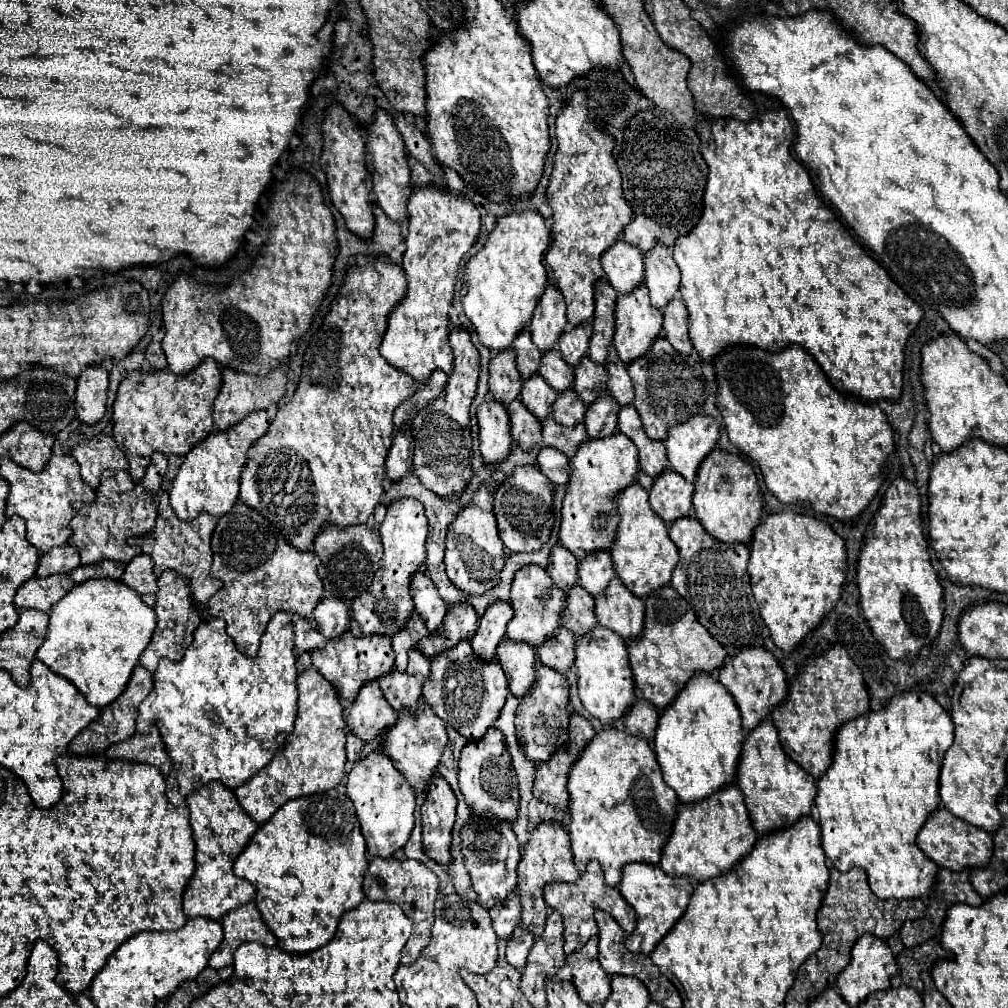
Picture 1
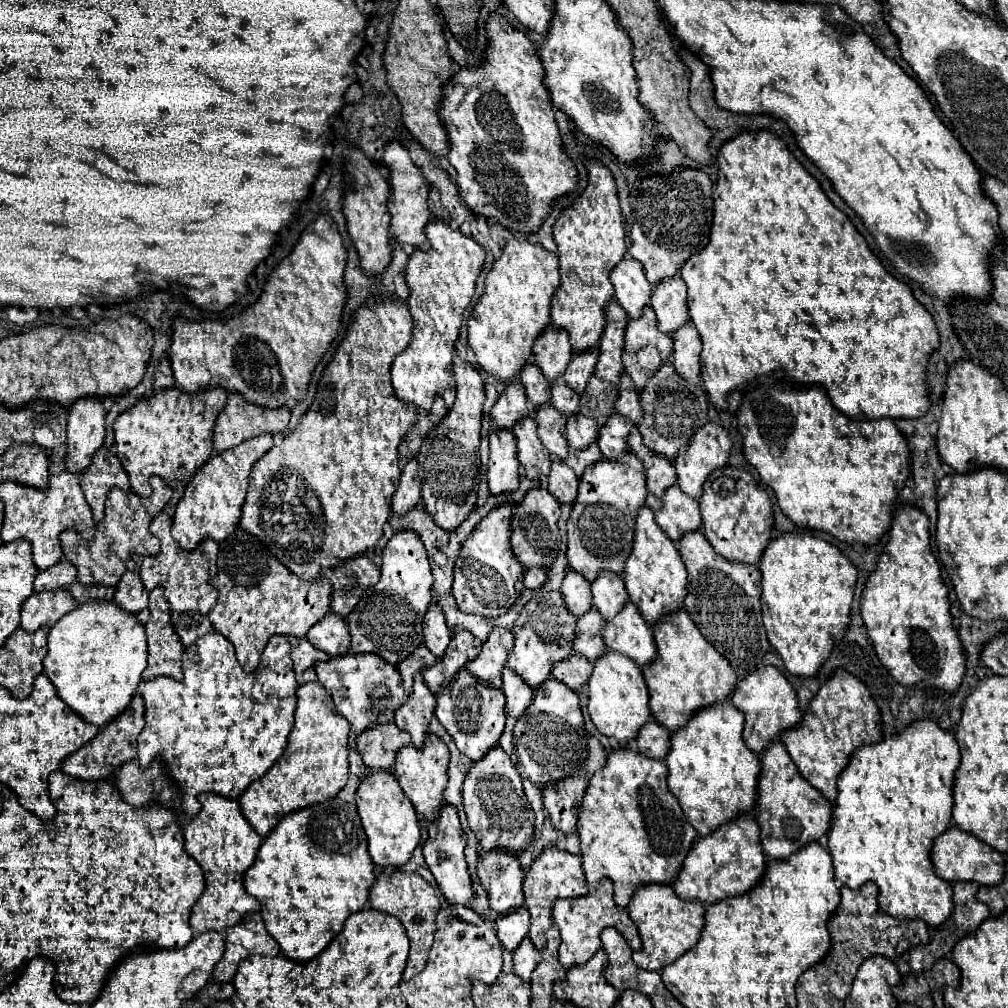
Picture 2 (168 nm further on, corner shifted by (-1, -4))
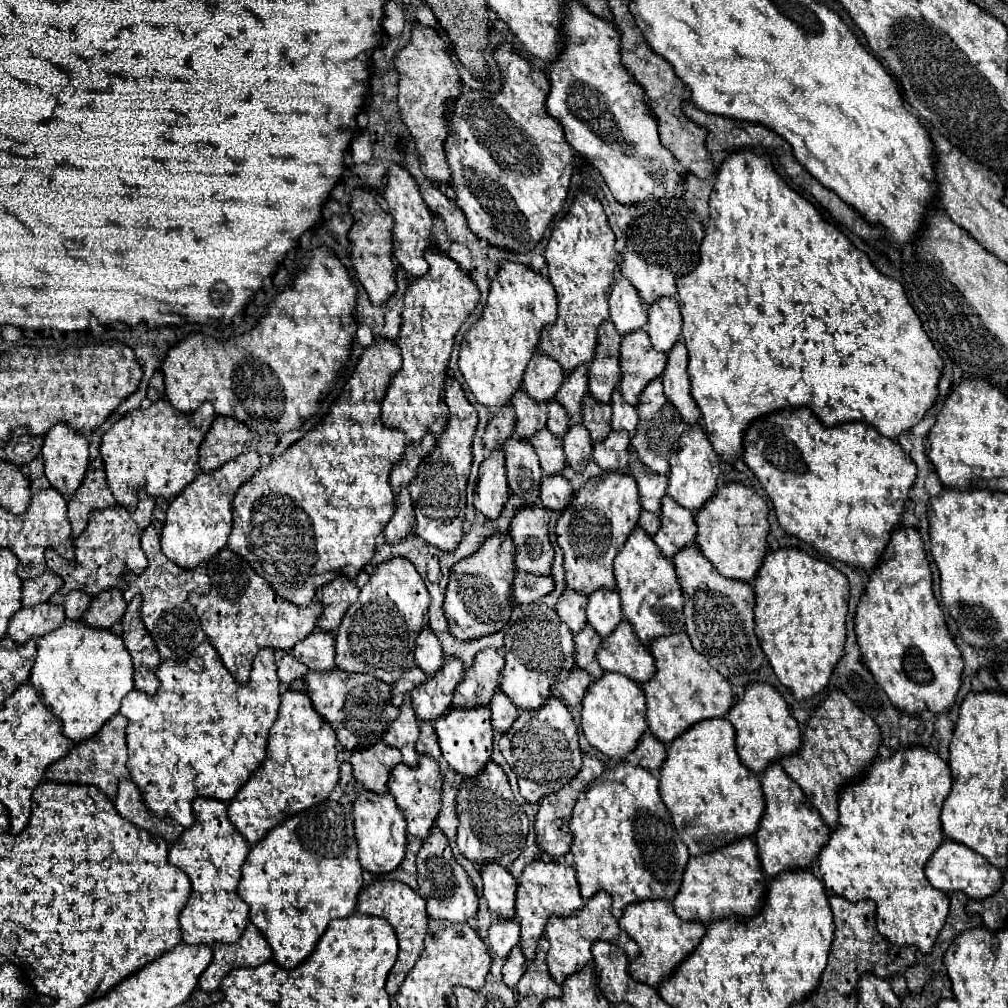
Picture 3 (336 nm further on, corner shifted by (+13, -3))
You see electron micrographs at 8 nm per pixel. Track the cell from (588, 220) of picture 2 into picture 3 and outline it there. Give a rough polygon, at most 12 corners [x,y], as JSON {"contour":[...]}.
{"contour":[[579,191],[545,247],[557,321],[539,351],[565,371],[609,319],[615,235]]}

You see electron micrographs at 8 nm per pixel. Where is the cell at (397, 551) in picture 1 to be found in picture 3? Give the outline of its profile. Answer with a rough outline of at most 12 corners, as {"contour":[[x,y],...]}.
{"contour":[[383,561],[337,629],[335,665],[397,681],[429,591]]}

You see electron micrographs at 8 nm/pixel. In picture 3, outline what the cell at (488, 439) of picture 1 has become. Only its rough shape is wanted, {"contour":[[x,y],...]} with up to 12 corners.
{"contour":[[503,449],[479,467],[475,505],[495,519],[509,497]]}

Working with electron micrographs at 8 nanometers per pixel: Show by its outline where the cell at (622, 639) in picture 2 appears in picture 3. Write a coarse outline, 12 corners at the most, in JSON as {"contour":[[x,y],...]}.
{"contour":[[627,621],[601,641],[605,671],[637,683],[651,679],[653,655]]}

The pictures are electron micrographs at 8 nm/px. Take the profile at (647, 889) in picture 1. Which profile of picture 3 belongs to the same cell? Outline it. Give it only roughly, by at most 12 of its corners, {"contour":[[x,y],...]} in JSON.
{"contour":[[665,899],[627,905],[619,925],[641,949],[629,975],[657,987],[699,945],[701,921]]}

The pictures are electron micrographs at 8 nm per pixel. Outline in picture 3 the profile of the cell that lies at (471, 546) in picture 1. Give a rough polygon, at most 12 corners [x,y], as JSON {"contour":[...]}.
{"contour":[[509,533],[453,565],[451,635],[501,631],[515,577]]}

